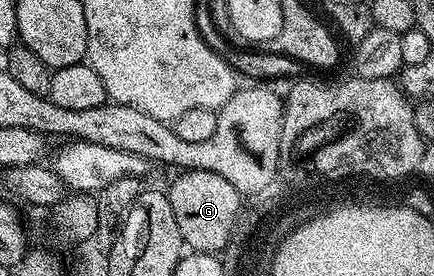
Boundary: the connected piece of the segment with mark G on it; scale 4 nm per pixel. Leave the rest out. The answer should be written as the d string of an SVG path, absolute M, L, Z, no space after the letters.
M182 170L176 176L168 187L168 195L172 214L176 214L176 226L180 226L183 245L190 252L222 254L222 251L227 251L234 223L243 207L243 197L236 186L232 186L228 178L204 170Z

